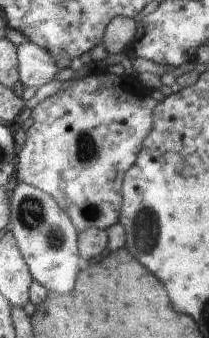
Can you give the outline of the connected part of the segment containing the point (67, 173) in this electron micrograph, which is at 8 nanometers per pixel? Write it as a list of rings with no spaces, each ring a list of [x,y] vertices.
[[[112,69],[110,72],[100,75],[94,75],[89,72],[84,77],[79,77],[72,83],[68,83],[66,88],[59,91],[56,95],[41,101],[41,103],[33,103],[30,115],[34,119],[34,125],[26,133],[28,136],[26,144],[19,150],[20,169],[16,182],[33,185],[55,197],[57,202],[71,215],[80,232],[88,231],[89,229],[112,229],[121,220],[124,209],[124,184],[128,177],[129,169],[137,163],[137,159],[139,159],[139,155],[141,155],[141,151],[145,147],[145,139],[149,137],[149,133],[152,133],[156,127],[156,108],[160,105],[160,102],[157,99],[153,99],[150,93],[151,90],[145,87],[139,79],[126,77],[121,72],[116,72],[116,69]]]

